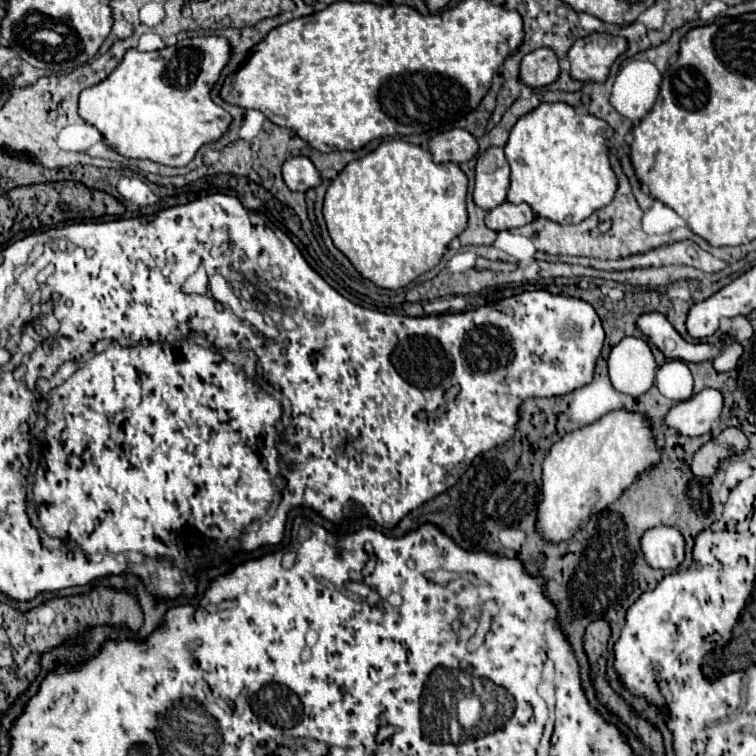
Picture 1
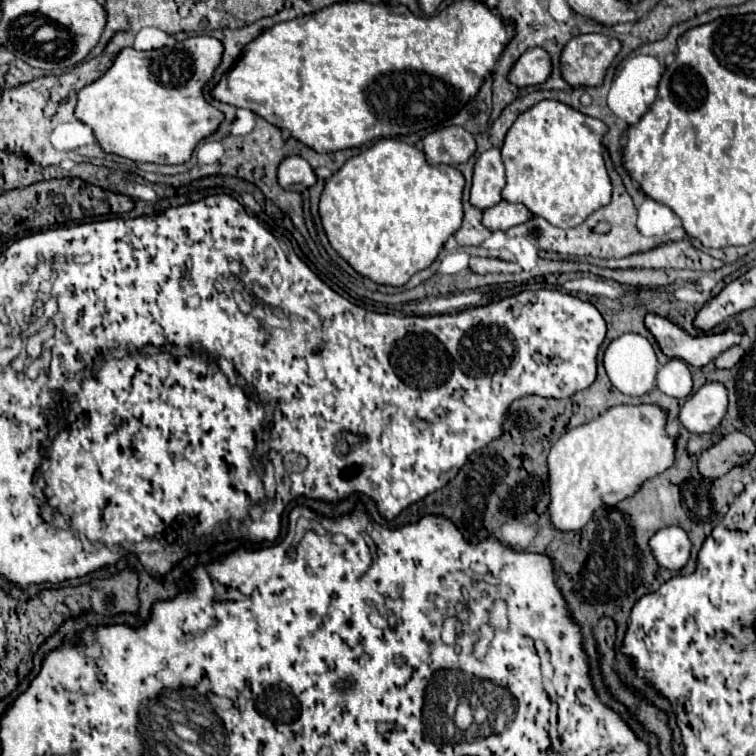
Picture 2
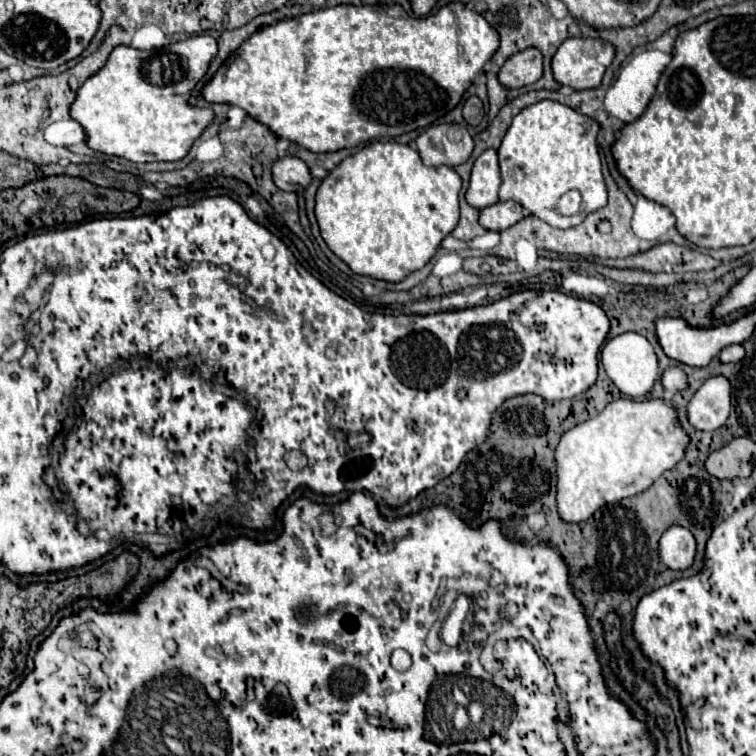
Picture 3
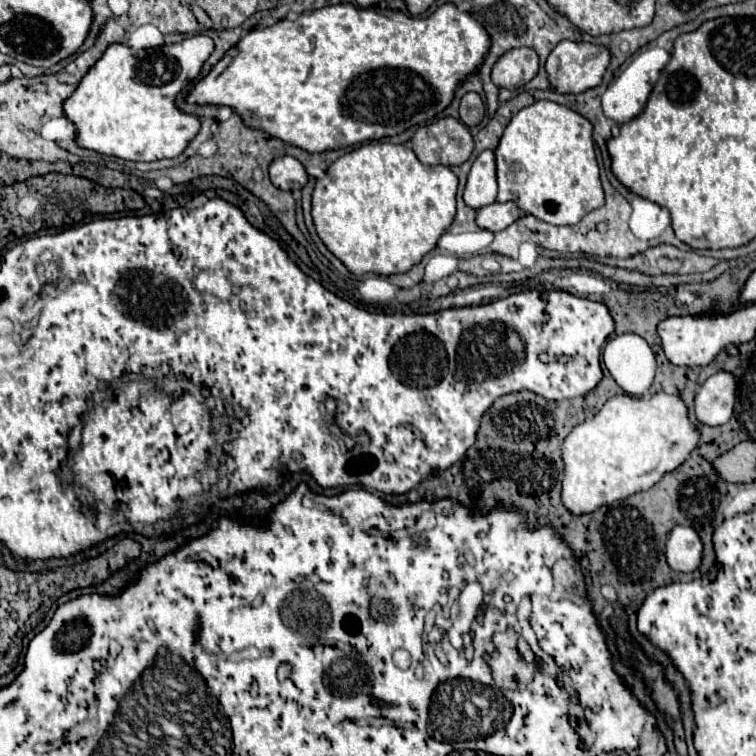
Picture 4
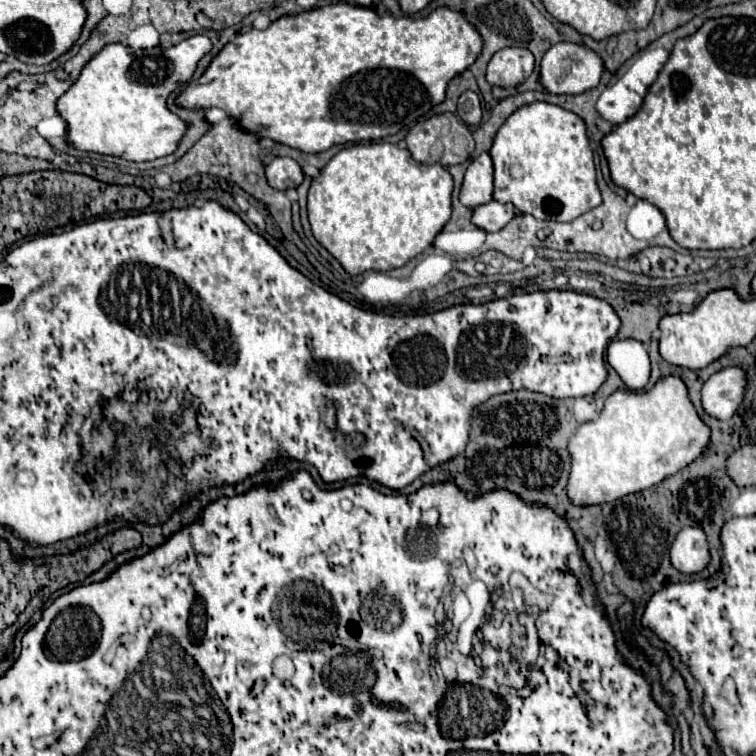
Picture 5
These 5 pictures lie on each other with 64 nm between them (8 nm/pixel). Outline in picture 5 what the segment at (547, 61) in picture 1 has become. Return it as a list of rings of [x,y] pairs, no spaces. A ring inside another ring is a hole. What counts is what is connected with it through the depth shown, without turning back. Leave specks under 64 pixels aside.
[[[504,48],[492,56],[486,68],[486,80],[492,86],[516,88],[534,70],[534,56],[526,48]]]

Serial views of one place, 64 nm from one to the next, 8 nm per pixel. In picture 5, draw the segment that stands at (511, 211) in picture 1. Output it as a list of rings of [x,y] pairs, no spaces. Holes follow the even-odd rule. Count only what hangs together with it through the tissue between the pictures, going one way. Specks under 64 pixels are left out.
[[[490,200],[490,202],[474,208],[472,224],[486,232],[496,232],[496,230],[504,228],[512,218],[514,218],[512,204],[500,204],[496,200]]]

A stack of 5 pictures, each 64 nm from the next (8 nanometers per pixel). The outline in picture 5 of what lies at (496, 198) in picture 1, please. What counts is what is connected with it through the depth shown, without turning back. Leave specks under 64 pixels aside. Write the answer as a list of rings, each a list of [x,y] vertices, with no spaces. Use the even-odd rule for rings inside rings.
[[[488,152],[480,154],[468,166],[458,198],[462,204],[468,204],[468,208],[476,208],[492,200],[492,160]]]

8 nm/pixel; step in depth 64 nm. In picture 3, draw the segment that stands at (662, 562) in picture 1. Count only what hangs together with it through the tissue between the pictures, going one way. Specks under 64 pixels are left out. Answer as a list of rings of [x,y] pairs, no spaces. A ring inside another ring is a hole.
[[[670,526],[660,538],[660,558],[670,570],[688,570],[696,556],[696,538],[684,526]]]

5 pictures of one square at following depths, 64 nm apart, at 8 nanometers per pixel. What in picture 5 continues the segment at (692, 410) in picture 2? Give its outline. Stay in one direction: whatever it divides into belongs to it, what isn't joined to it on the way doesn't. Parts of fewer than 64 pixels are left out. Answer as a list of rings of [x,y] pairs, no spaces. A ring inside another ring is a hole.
[[[736,366],[724,368],[712,374],[708,382],[704,382],[702,406],[710,416],[718,420],[728,420],[744,402],[746,388],[748,388],[748,380],[742,368]]]

